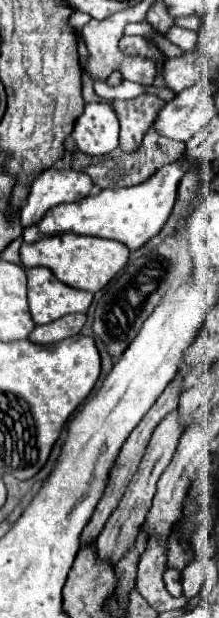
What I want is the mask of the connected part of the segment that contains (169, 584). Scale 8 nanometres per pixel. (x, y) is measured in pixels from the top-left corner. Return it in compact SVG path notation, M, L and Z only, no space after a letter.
M167 569L165 571L165 587L167 591L171 591L173 597L179 597L181 595L181 583L179 583L179 571L177 569Z

